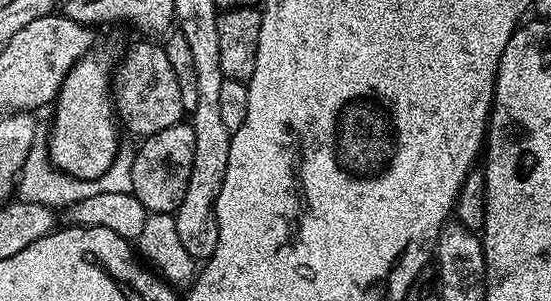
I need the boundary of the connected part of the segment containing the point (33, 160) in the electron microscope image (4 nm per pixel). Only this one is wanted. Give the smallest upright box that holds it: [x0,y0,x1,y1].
[17,128,134,210]

